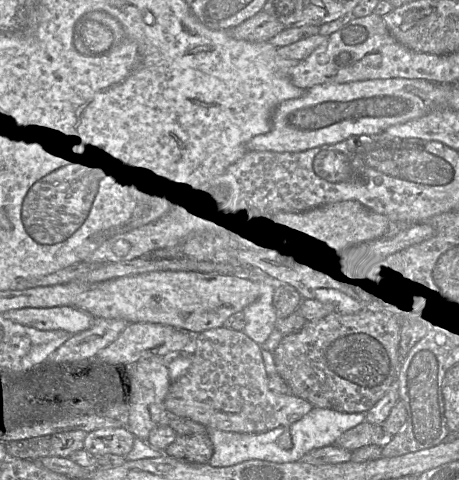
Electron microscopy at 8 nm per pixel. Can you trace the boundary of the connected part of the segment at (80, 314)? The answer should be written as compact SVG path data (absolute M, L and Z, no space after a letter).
M73 306L21 308L2 313L6 318L39 330L64 330L69 334L76 334L89 329L95 318Z

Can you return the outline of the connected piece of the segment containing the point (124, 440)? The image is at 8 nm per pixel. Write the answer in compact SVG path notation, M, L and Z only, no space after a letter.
M128 427L96 429L87 433L84 449L94 456L126 456L132 449L134 438Z

